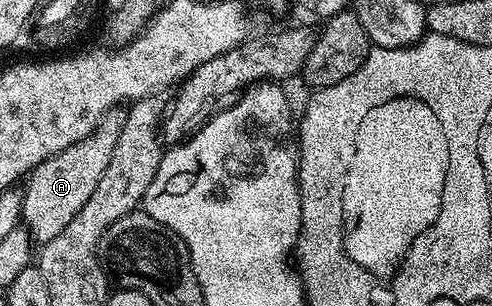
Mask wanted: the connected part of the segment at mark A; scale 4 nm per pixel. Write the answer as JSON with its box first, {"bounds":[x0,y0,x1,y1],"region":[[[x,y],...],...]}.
{"bounds":[21,112,123,244],"region":[[[115,112],[108,114],[94,132],[85,136],[85,140],[74,142],[72,146],[57,152],[52,158],[45,159],[41,165],[36,166],[31,171],[26,179],[26,182],[28,181],[27,190],[22,191],[23,212],[21,222],[36,243],[42,244],[53,240],[53,236],[62,232],[65,224],[69,224],[69,220],[73,220],[73,216],[77,216],[77,212],[81,212],[81,208],[85,208],[85,200],[89,200],[89,196],[93,196],[93,188],[97,188],[101,176],[105,176],[105,168],[109,168],[109,156],[113,156],[113,148],[117,148],[117,136],[123,127],[123,118],[117,115],[118,113]]]}

